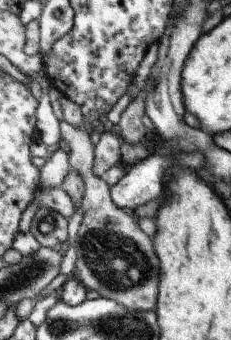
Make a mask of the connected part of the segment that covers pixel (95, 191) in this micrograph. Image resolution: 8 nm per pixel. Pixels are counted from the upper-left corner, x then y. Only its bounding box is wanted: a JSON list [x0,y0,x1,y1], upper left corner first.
[59,120,159,311]

